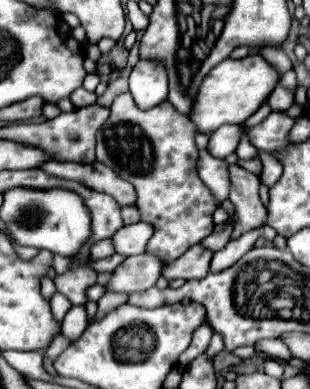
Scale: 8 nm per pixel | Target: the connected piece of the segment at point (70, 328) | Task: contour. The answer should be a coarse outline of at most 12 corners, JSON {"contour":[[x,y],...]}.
{"contour":[[73,306],[65,314],[61,336],[75,342],[87,326],[85,308]]}

